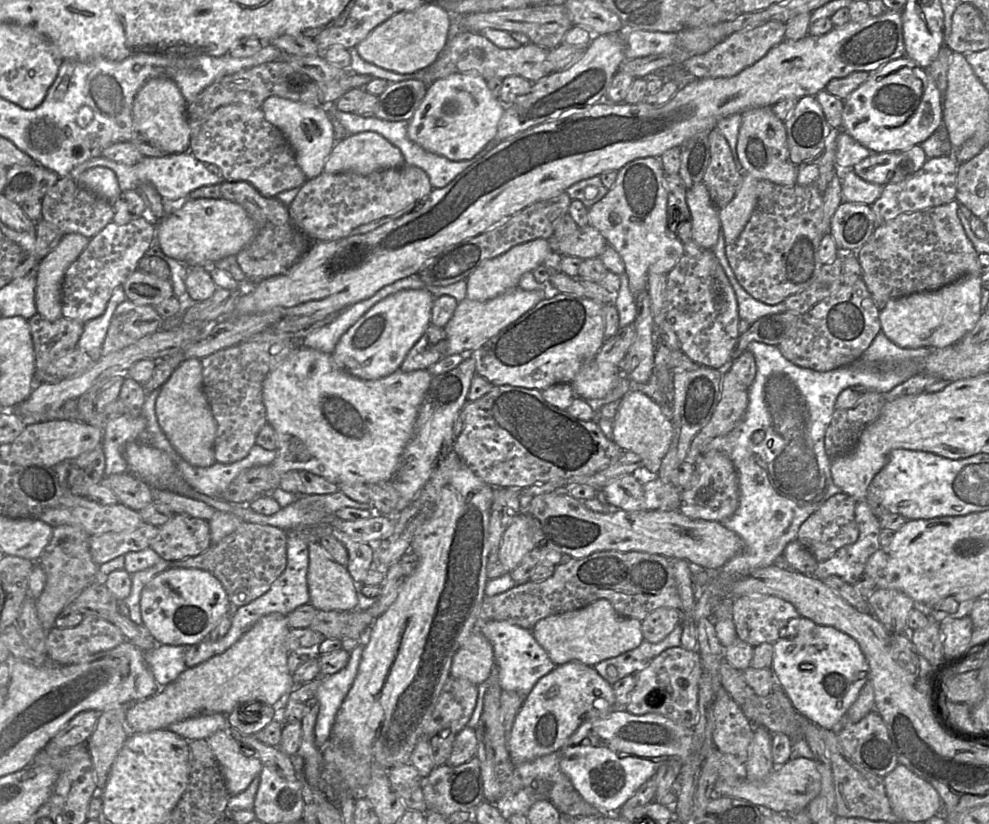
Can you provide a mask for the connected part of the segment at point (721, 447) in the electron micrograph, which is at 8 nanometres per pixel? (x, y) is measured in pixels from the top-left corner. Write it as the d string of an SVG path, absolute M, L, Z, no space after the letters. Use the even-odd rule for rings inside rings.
M880 331L878 335L873 340L872 344L866 351L862 354L862 356L856 360L855 362L846 365L844 367L837 368L835 370L827 371L827 372L818 372L811 369L805 369L799 367L789 360L787 360L778 347L773 345L768 345L759 342L751 342L746 351L751 352L754 355L755 363L756 363L756 375L752 385L748 388L748 407L746 413L741 420L741 422L728 434L718 436L707 441L701 450L701 456L705 455L709 451L718 451L725 454L733 463L737 478L738 478L738 487L739 487L739 504L736 511L729 517L722 520L720 523L726 527L727 529L735 532L743 541L743 550L727 561L722 567L722 574L718 576L745 576L750 574L756 569L771 565L773 563L778 563L781 560L782 553L784 548L788 543L795 540L797 537L798 530L802 523L814 512L816 511L828 498L831 496L840 493L841 490L838 486L836 486L832 480L831 476L831 458L825 451L824 447L824 438L825 432L828 428L831 419L833 417L835 411L835 402L838 395L853 386L862 385L869 389L870 391L875 391L878 393L884 394L886 401L894 400L895 398L903 395L916 395L925 392L925 388L928 385L931 385L937 378L932 377L931 375L926 375L920 373L920 362L924 360L933 349L942 349L942 348L928 348L928 347L920 347L920 348L903 348L896 345L890 339L886 337L883 331Z

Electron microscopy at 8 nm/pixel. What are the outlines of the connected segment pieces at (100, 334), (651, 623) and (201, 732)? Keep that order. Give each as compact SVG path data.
M122 286L116 287L104 313L84 324L77 347L87 352L94 361L100 356L114 311L126 299L124 288Z
M660 607L641 621L643 638L650 643L658 643L667 637L681 621L682 614L680 610Z
M222 713L201 714L179 722L175 722L166 729L191 741L207 739L215 732L224 730L226 715Z

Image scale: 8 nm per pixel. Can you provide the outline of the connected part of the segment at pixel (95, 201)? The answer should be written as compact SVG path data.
M70 177L60 178L41 200L42 220L57 226L63 234L79 233L91 239L112 221L112 203L82 187Z

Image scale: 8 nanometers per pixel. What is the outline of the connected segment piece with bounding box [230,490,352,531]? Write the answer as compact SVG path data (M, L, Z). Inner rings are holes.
M341 490L332 494L304 495L272 515L259 514L249 504L232 505L230 512L243 522L274 525L283 530L300 529L324 521L323 516L352 507ZM346 501L348 502L346 504Z

